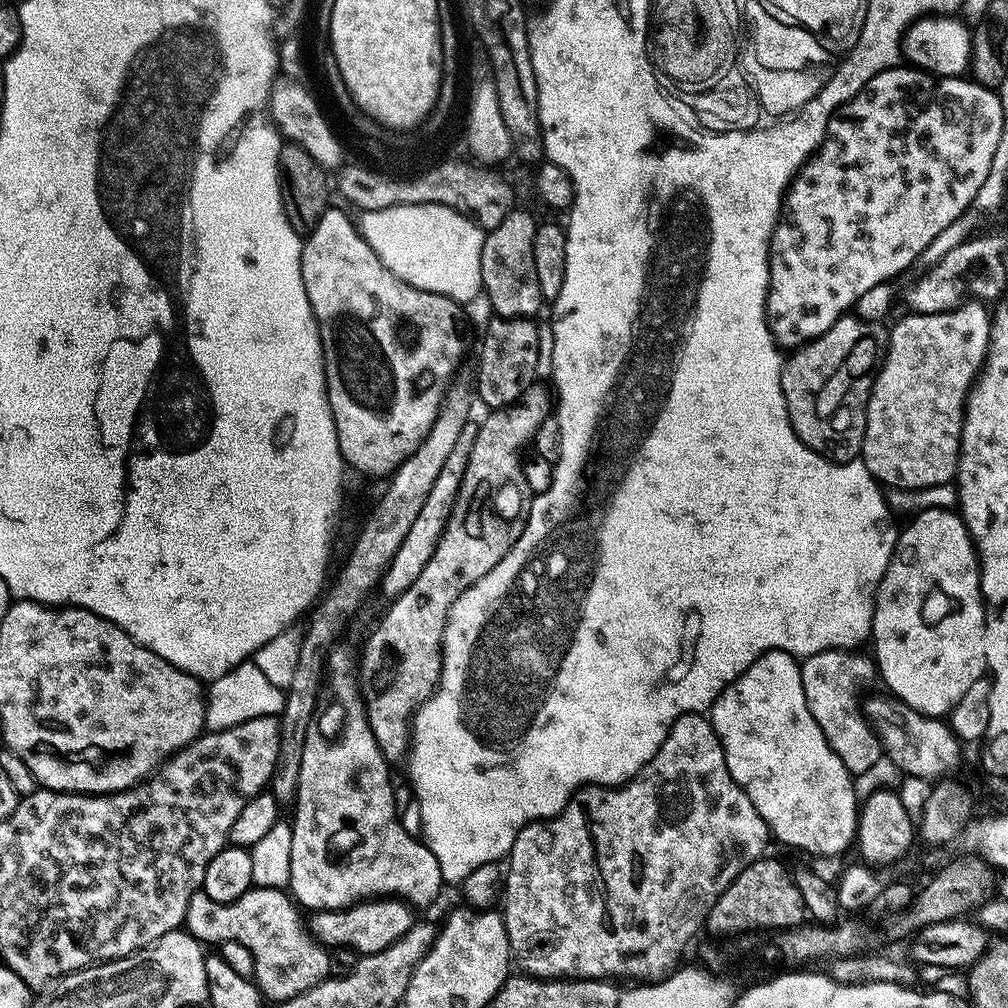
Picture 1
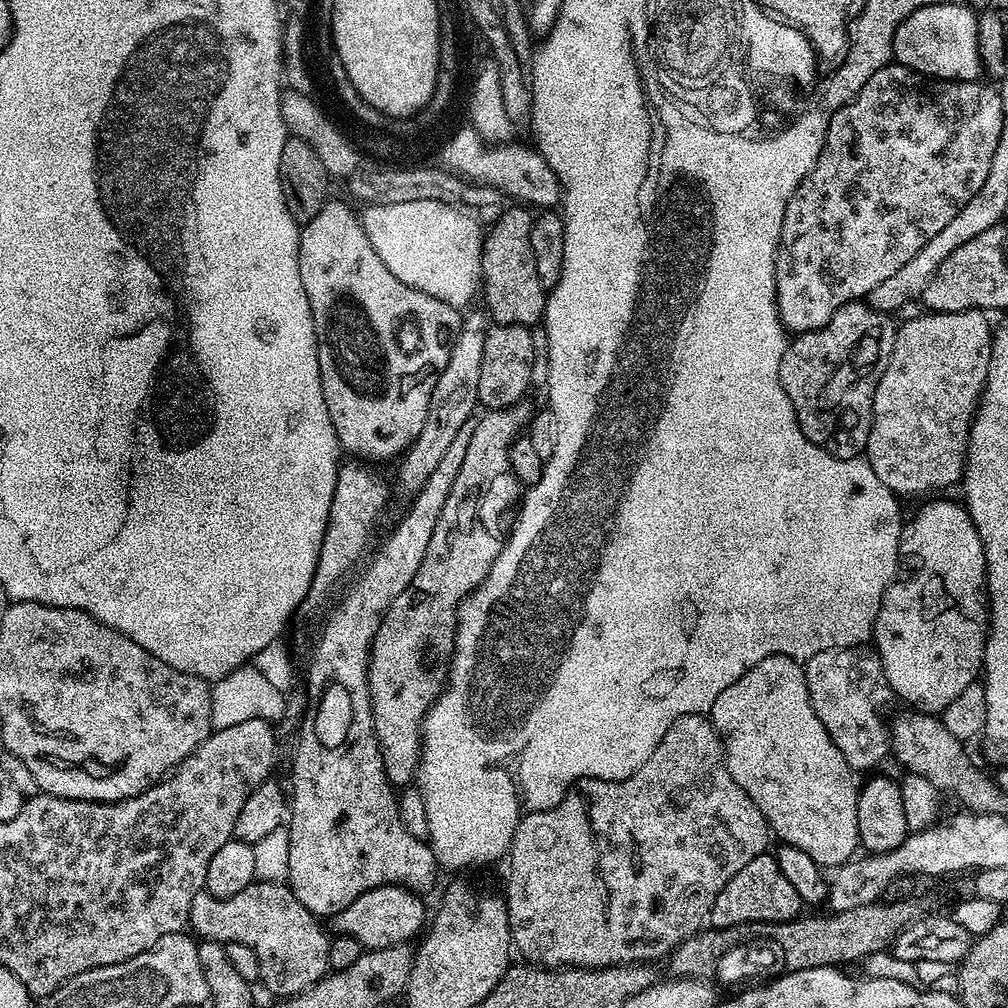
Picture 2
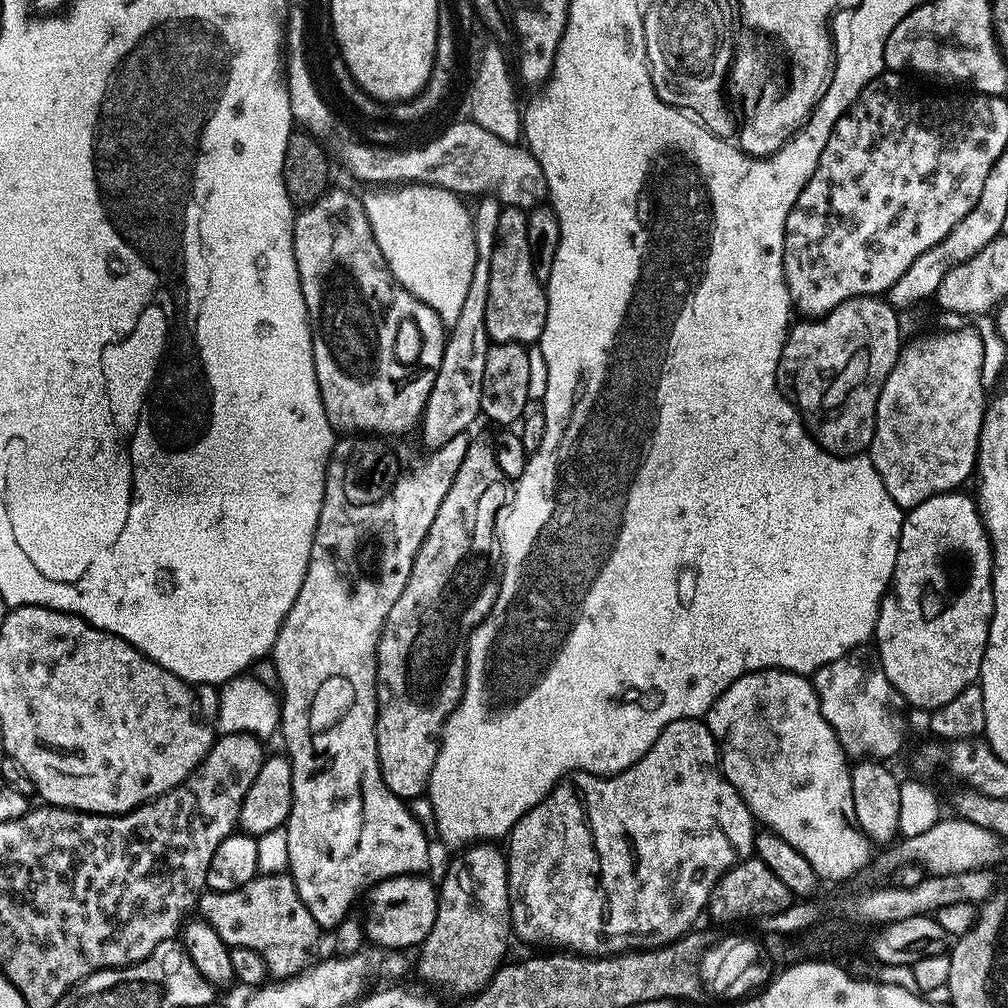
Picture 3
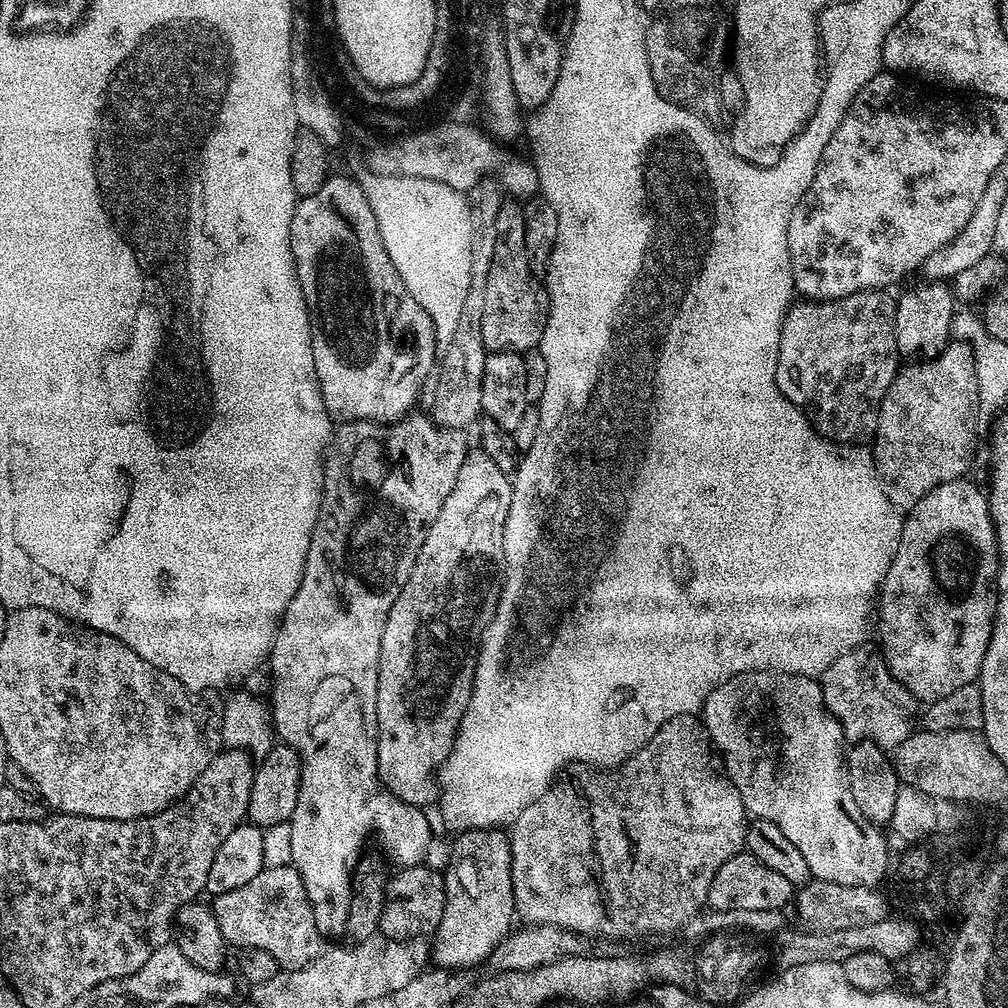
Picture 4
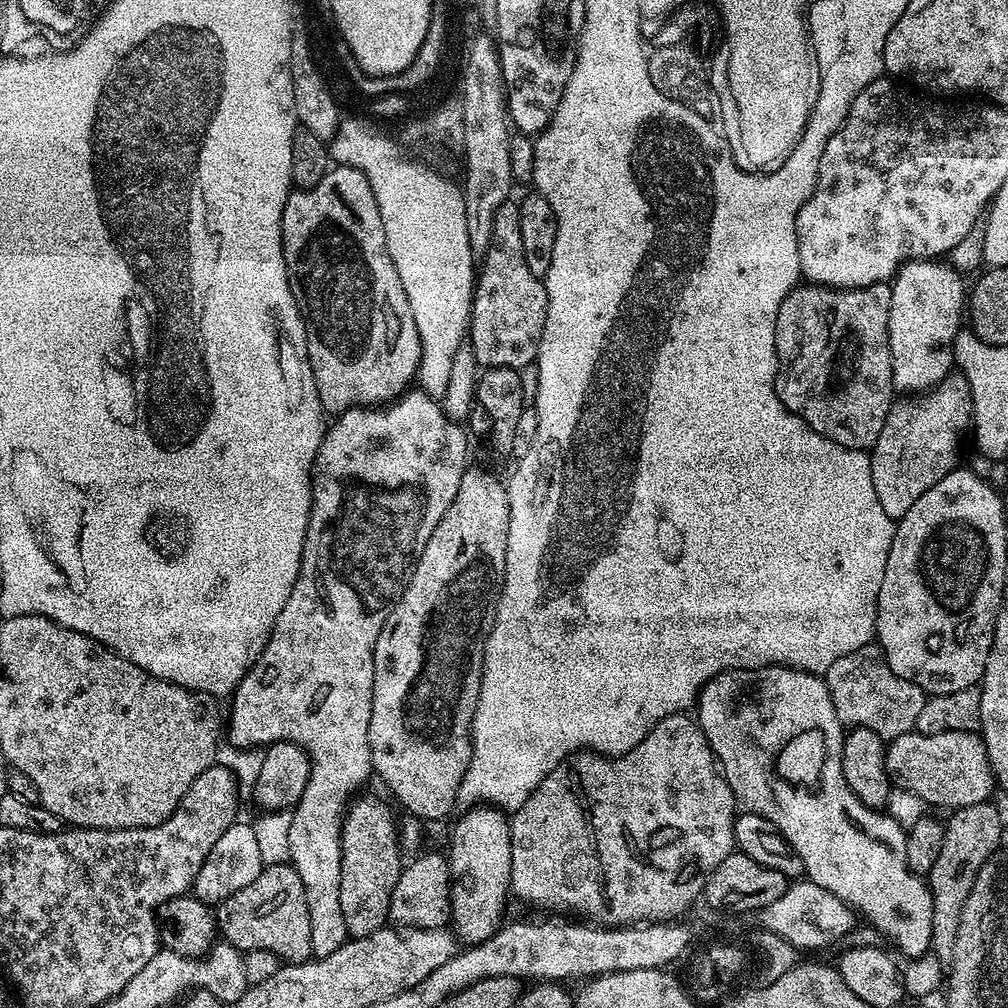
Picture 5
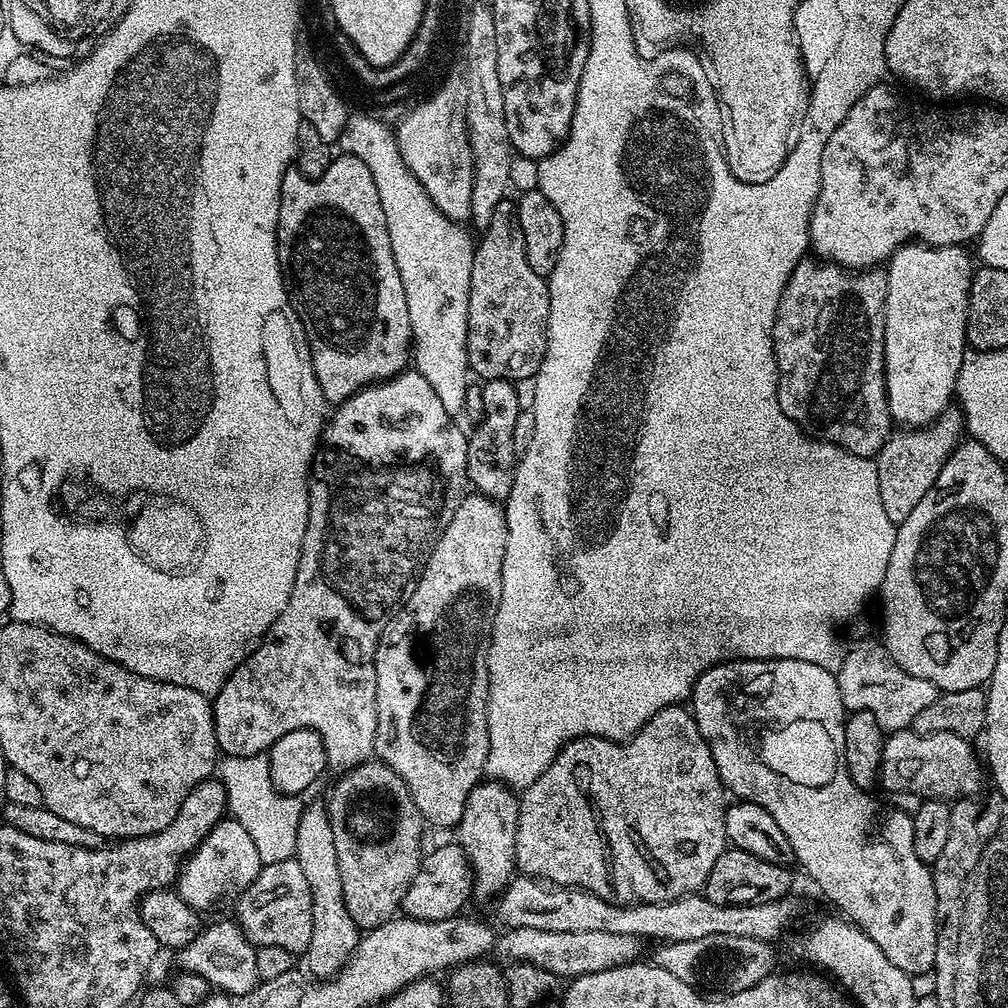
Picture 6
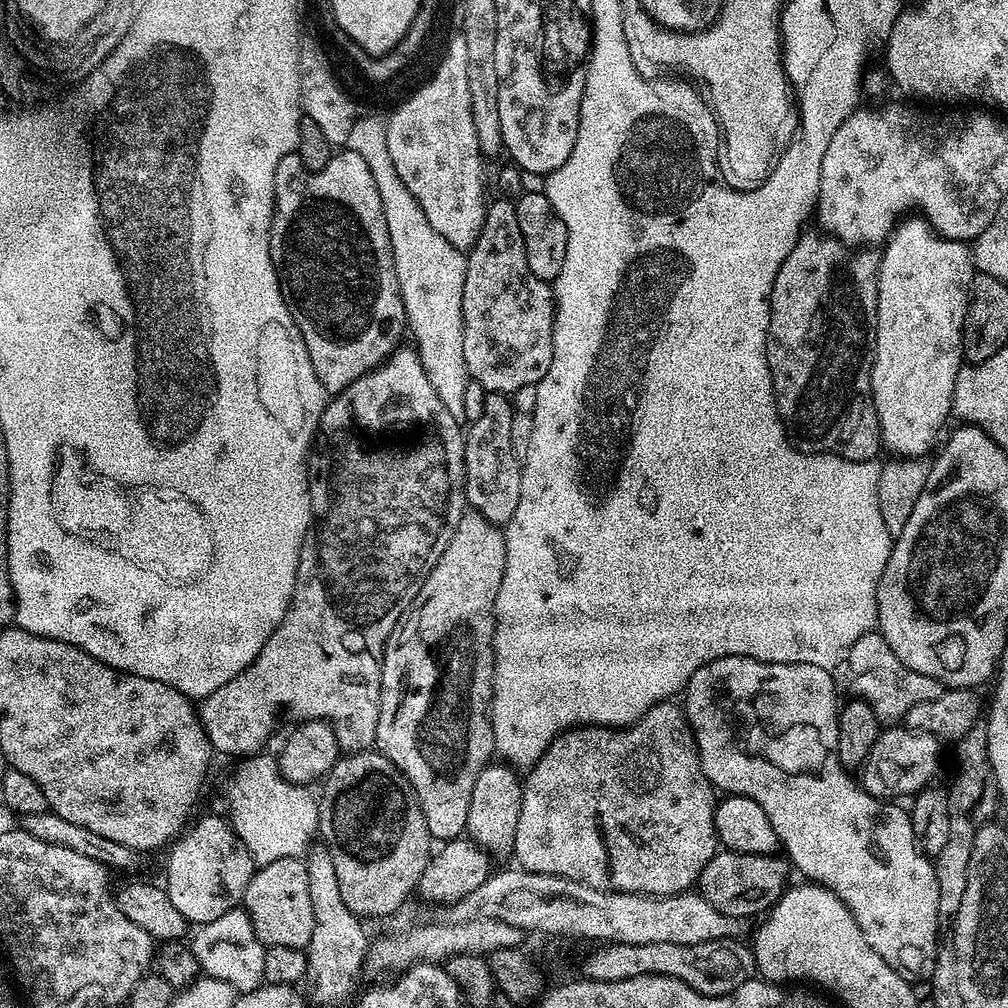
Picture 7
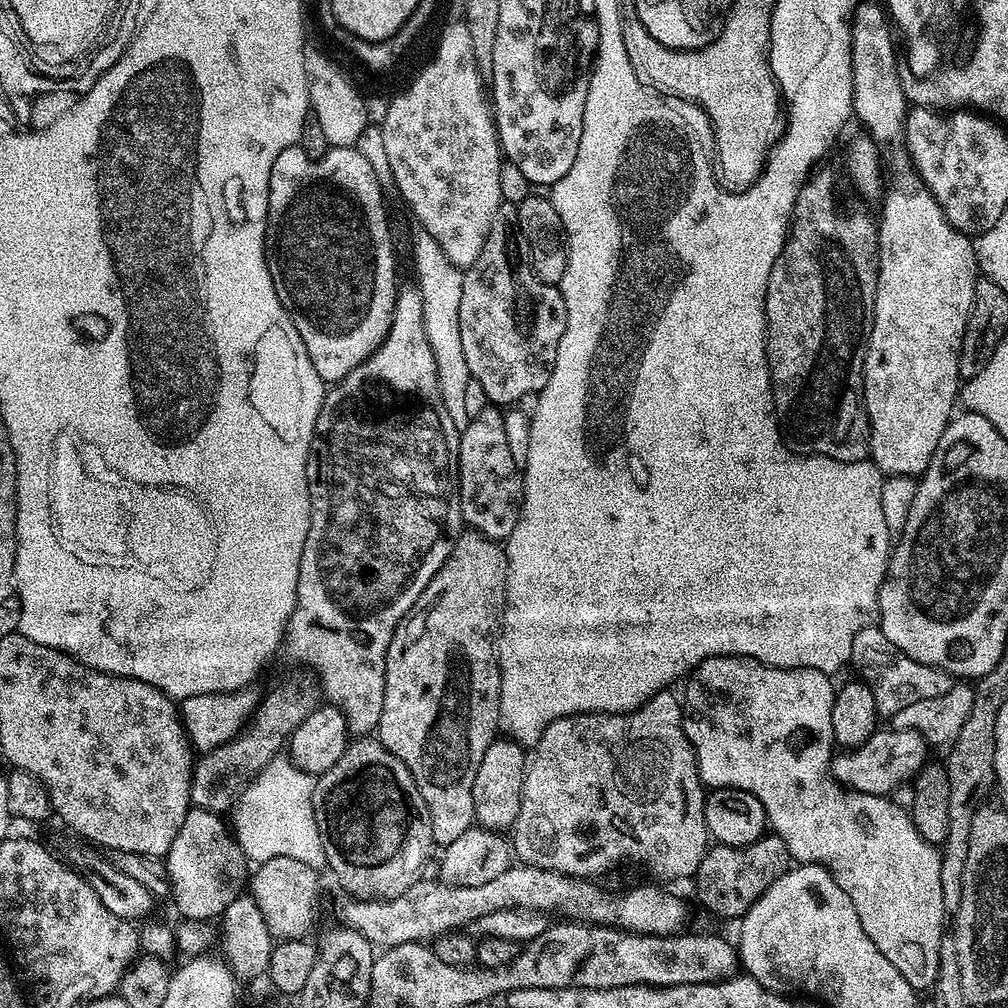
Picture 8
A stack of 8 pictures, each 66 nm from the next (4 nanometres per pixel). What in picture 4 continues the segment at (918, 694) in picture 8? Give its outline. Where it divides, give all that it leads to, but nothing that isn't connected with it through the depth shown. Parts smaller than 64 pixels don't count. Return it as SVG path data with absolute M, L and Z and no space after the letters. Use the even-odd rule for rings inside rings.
M868 647L852 648L846 654L842 654L842 658L834 658L834 662L830 662L830 666L826 666L826 670L820 673L818 683L824 704L844 732L845 741L869 740L885 750L895 750L914 731L912 719L915 716L917 719L918 701L910 694L910 690L906 690L906 686L902 686L902 682L892 677L892 671L888 668L883 655L875 647L874 649Z

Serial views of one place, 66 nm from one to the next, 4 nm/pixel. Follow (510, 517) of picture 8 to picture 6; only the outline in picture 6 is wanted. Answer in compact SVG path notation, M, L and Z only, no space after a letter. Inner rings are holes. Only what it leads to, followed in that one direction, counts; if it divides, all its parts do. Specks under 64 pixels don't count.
M510 380L483 381L480 393L484 420L481 424L475 425L468 436L466 470L469 485L479 495L489 496L497 502L507 501L514 486L514 474L518 463L518 454L514 450L514 426L518 423L522 404L520 404L520 392L516 388L519 387Z

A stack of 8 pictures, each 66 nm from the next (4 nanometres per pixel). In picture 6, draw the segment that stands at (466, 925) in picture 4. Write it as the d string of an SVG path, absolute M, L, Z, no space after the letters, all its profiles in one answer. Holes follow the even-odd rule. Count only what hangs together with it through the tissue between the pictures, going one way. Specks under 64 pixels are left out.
M485 779L474 786L466 798L460 823L454 829L455 839L472 868L472 896L491 901L499 897L513 880L516 866L516 835L520 801L517 793L499 780Z

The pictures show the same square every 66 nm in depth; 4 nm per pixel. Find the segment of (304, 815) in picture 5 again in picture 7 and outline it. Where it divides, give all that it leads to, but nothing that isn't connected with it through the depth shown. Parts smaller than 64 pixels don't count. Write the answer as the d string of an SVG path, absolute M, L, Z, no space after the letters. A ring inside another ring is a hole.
M415 347L397 348L380 367L350 382L346 390L335 393L325 403L324 412L320 415L320 426L316 433L314 447L308 458L308 493L312 503L312 527L309 528L308 537L300 548L296 585L292 591L292 601L288 603L282 622L273 630L270 638L262 646L258 658L254 658L254 662L250 662L246 670L230 678L230 682L214 690L214 694L205 696L199 701L200 721L206 730L206 738L217 753L225 752L226 755L238 756L237 758L247 758L259 753L276 728L276 716L280 720L292 720L291 722L328 721L328 725L334 730L334 738L338 738L338 746L345 753L362 752L371 749L376 743L384 647L394 626L404 617L405 612L414 602L422 582L426 582L430 570L434 570L434 562L442 558L442 550L446 550L458 522L466 511L462 424L454 418L454 414L450 414L450 410L446 410L446 406L442 406L442 402L438 402L438 394L434 394L434 386L430 386L430 378L426 376L426 370L422 366L420 355ZM313 847L306 857L306 863L310 878L310 906L314 909L314 934L310 934L306 949L306 996L313 1005L344 1004L348 999L351 1001L361 987L360 971L363 973L366 968L370 936L364 933L360 925L363 924L361 917L353 916L346 902L342 902L338 877L334 874L334 862L330 862L328 849Z

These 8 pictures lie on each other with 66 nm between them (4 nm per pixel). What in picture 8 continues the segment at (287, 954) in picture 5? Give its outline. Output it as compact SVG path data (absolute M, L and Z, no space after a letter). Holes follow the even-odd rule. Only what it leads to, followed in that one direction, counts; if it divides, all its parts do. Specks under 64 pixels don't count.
M270 858L251 873L250 894L277 941L302 940L309 935L316 920L316 899L320 896L320 880L316 876L319 876L317 869L294 858Z

